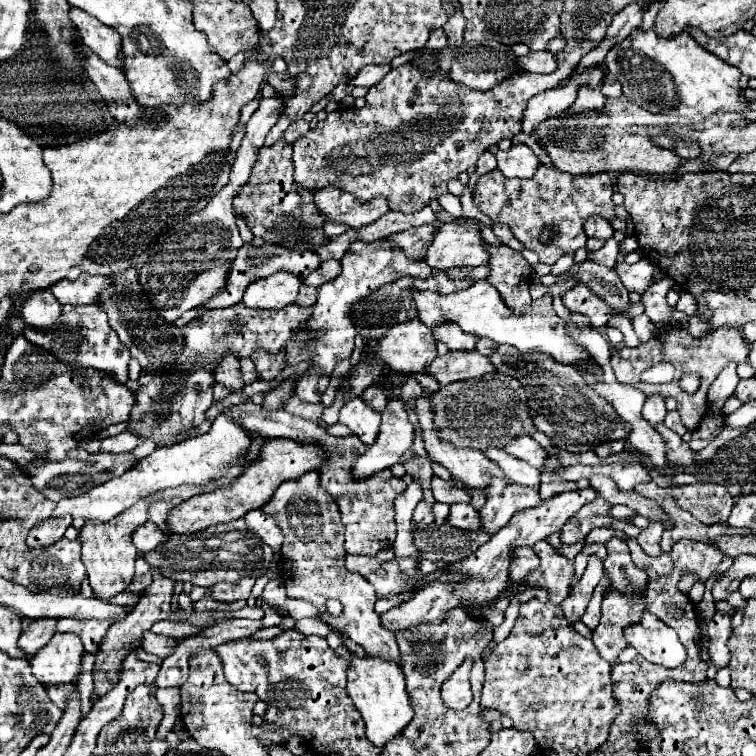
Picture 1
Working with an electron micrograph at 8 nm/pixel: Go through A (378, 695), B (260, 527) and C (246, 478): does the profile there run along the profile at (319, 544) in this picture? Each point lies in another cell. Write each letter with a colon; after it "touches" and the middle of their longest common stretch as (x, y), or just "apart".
A: touches (384, 658)
B: touches (277, 524)
C: touches (283, 482)

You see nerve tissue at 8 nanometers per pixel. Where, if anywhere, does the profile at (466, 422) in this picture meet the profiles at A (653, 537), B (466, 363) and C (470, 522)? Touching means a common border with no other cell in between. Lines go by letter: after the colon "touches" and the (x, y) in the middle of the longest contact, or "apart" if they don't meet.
A: apart
B: touches (469, 379)
C: apart

